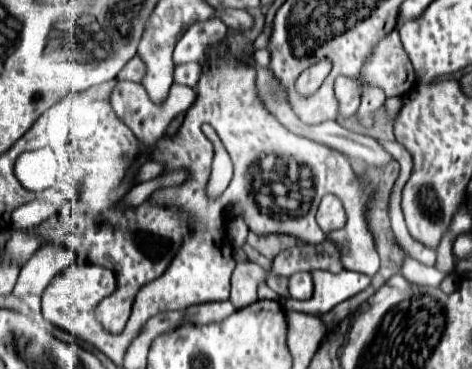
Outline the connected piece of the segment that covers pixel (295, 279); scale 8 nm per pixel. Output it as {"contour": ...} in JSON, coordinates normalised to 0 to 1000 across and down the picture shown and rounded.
{"contour":[[[629,737],[612,748],[612,802],[625,813],[655,813],[663,797],[663,759],[655,737]]]}

